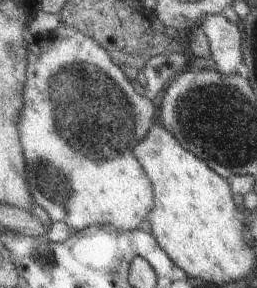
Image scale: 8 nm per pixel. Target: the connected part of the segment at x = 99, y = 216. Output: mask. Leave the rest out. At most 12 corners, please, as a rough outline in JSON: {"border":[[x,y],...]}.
{"border":[[28,34],[31,199],[74,231],[137,228],[156,121],[98,41]]}

